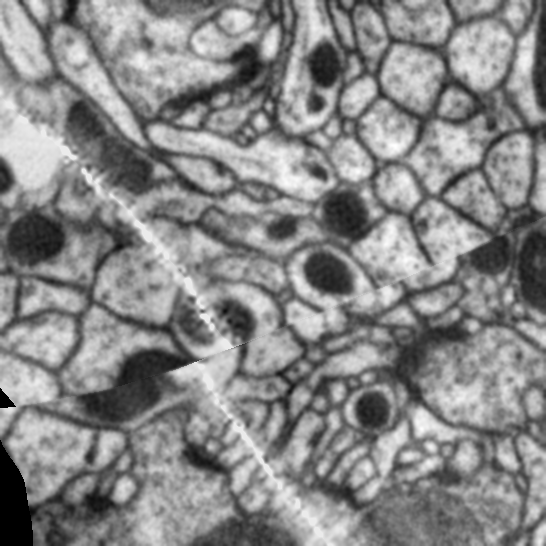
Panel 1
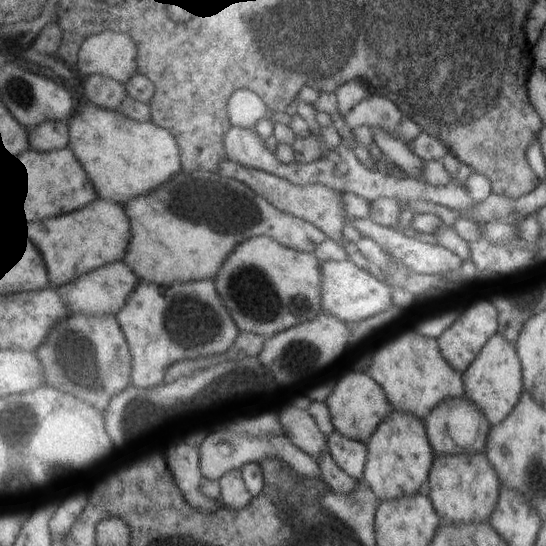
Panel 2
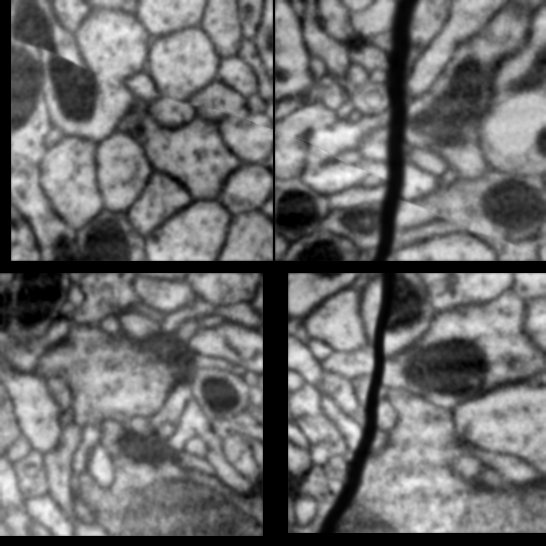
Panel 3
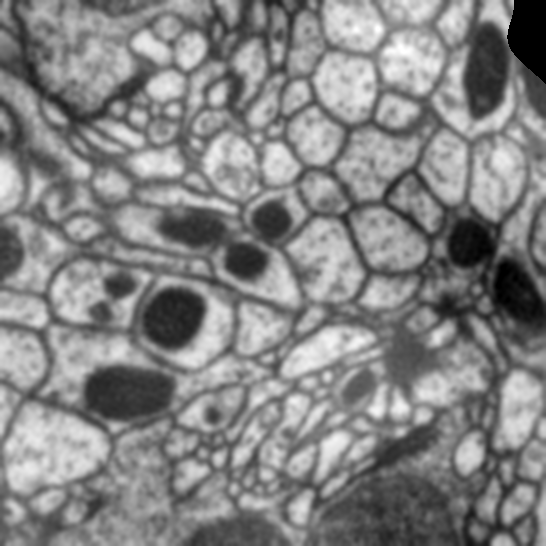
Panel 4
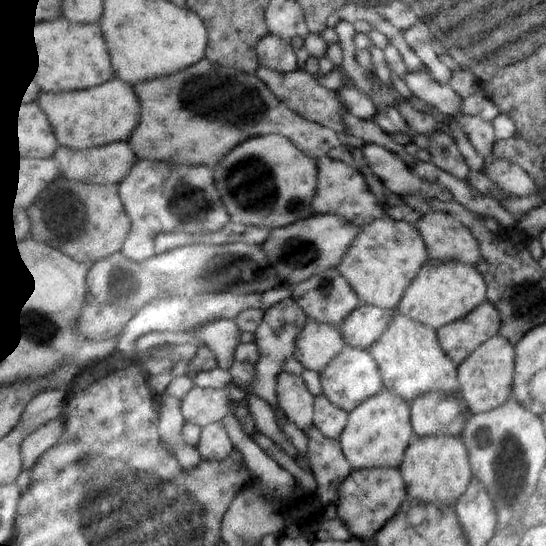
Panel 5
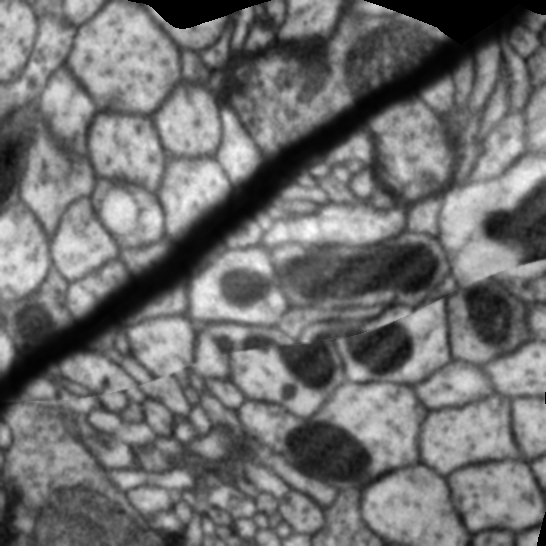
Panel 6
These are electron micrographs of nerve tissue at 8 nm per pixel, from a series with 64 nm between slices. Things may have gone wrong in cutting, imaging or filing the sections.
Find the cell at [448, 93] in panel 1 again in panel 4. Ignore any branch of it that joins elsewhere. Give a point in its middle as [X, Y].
[394, 112]

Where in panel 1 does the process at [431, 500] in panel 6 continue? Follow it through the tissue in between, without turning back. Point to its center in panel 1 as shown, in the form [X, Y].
[48, 452]

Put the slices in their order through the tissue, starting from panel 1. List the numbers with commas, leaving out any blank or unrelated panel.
1, 3, 4, 5, 2, 6

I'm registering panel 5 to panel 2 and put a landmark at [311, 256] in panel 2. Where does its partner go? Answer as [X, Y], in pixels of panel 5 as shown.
[320, 158]

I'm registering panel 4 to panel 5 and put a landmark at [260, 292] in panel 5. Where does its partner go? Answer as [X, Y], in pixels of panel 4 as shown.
[207, 209]

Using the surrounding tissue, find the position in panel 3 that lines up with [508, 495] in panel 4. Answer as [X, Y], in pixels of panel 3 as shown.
[63, 507]

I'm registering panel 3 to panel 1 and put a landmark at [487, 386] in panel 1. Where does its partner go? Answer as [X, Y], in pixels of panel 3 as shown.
[105, 380]

